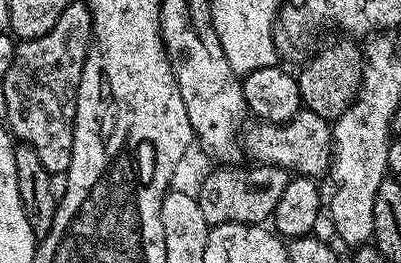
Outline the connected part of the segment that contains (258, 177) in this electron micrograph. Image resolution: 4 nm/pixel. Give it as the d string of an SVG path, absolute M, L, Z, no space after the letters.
M256 164L250 170L213 170L195 190L203 220L209 227L222 226L228 222L261 224L272 217L283 188L287 188L290 175L284 169L272 164Z

